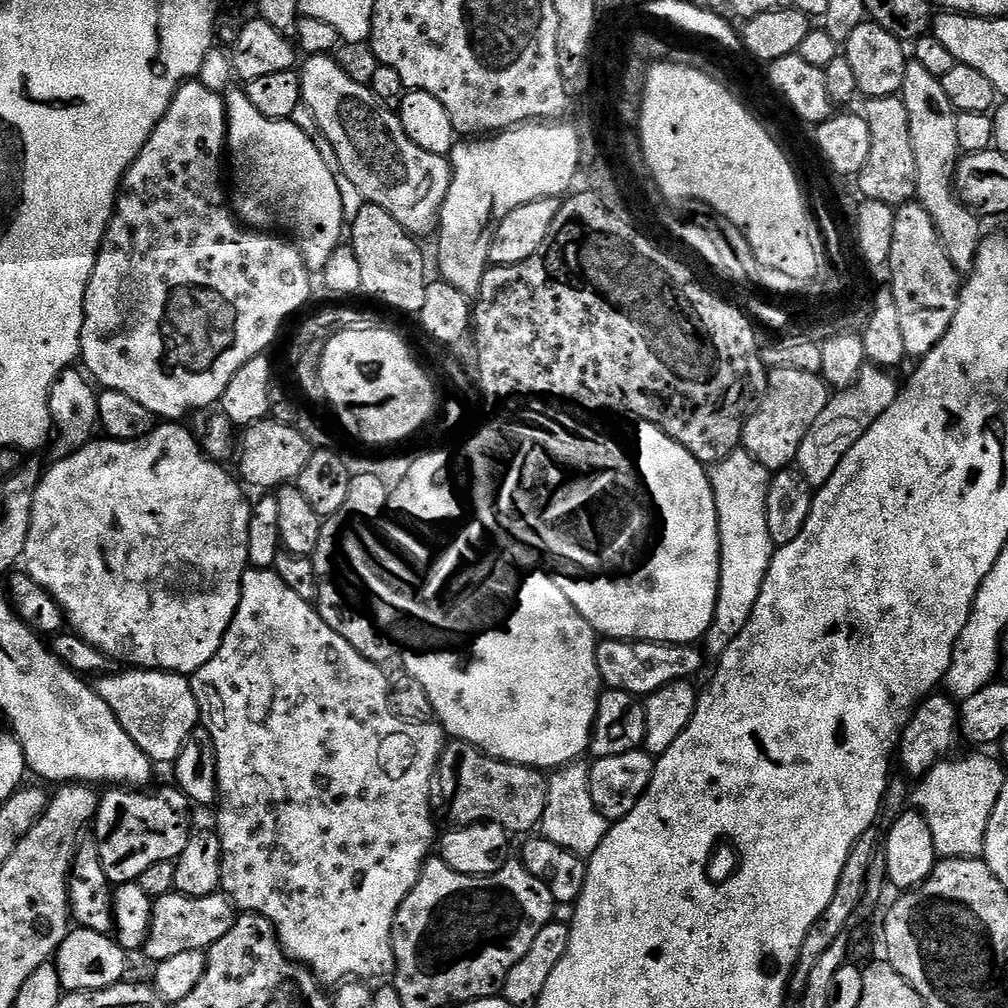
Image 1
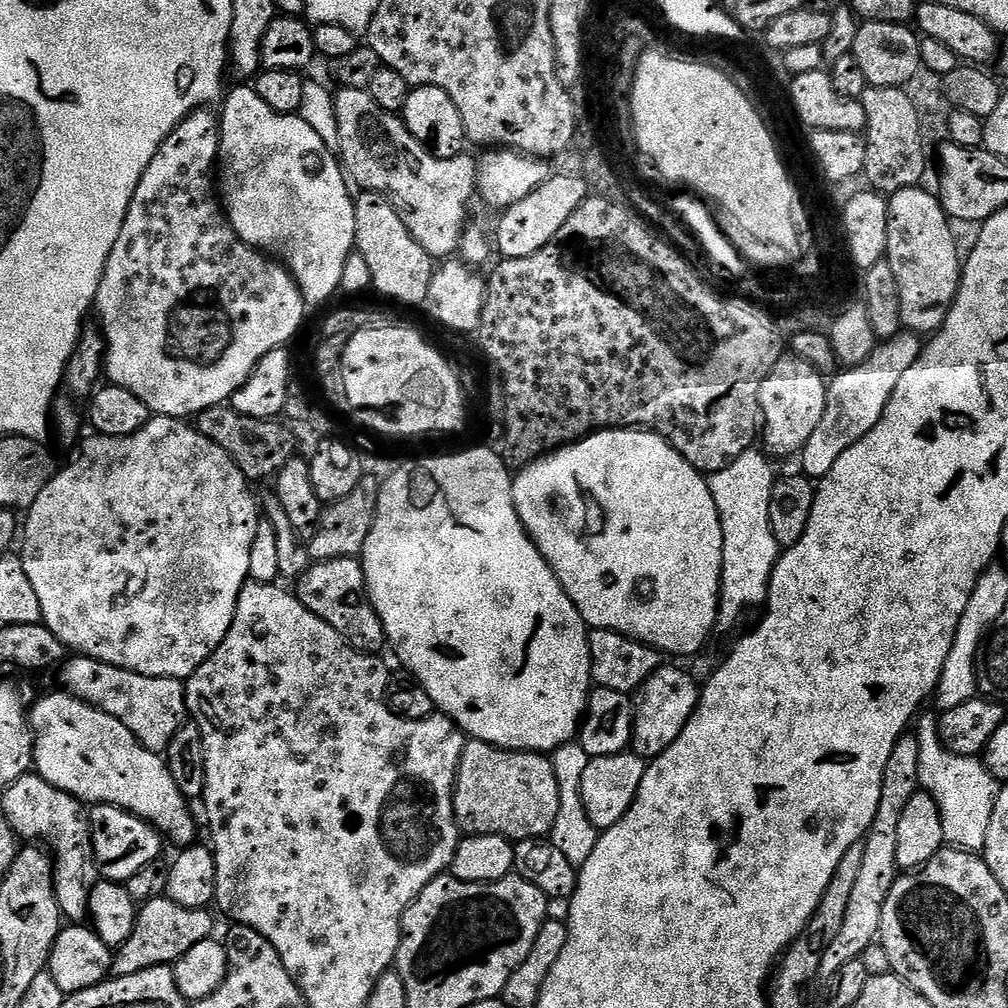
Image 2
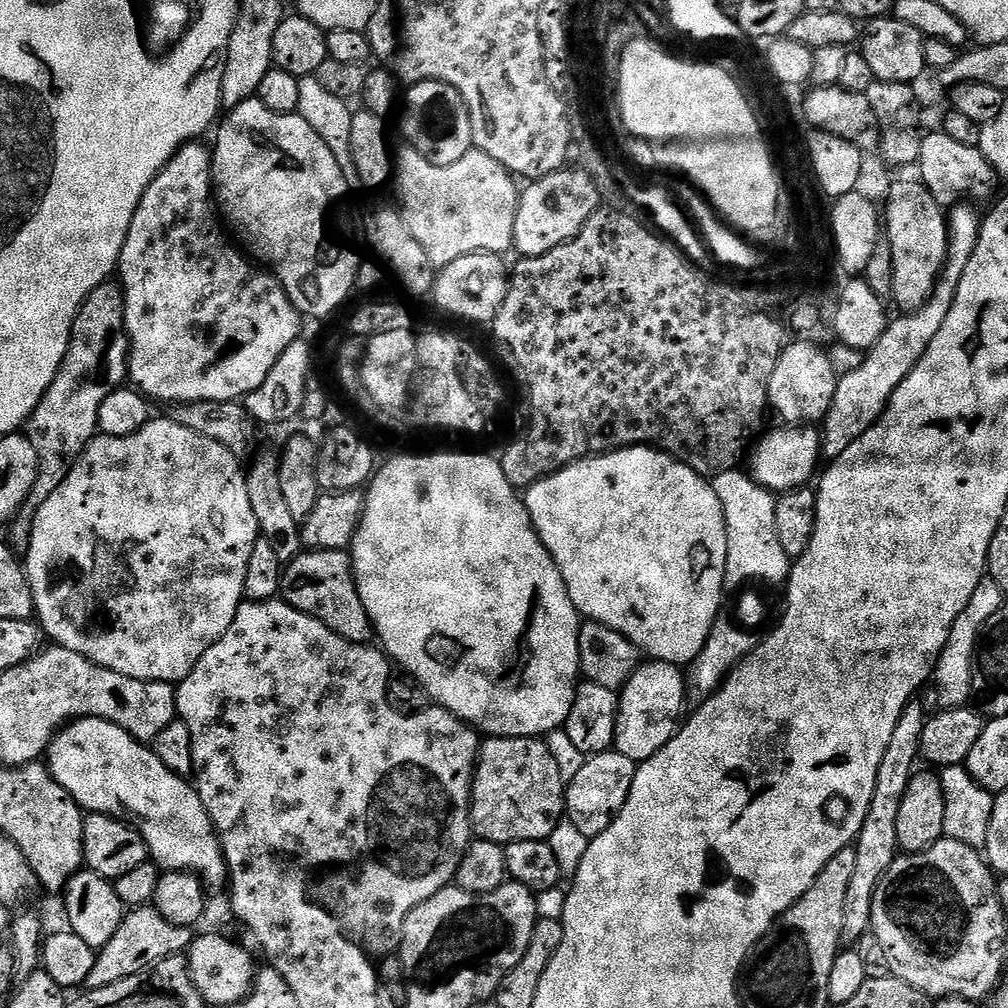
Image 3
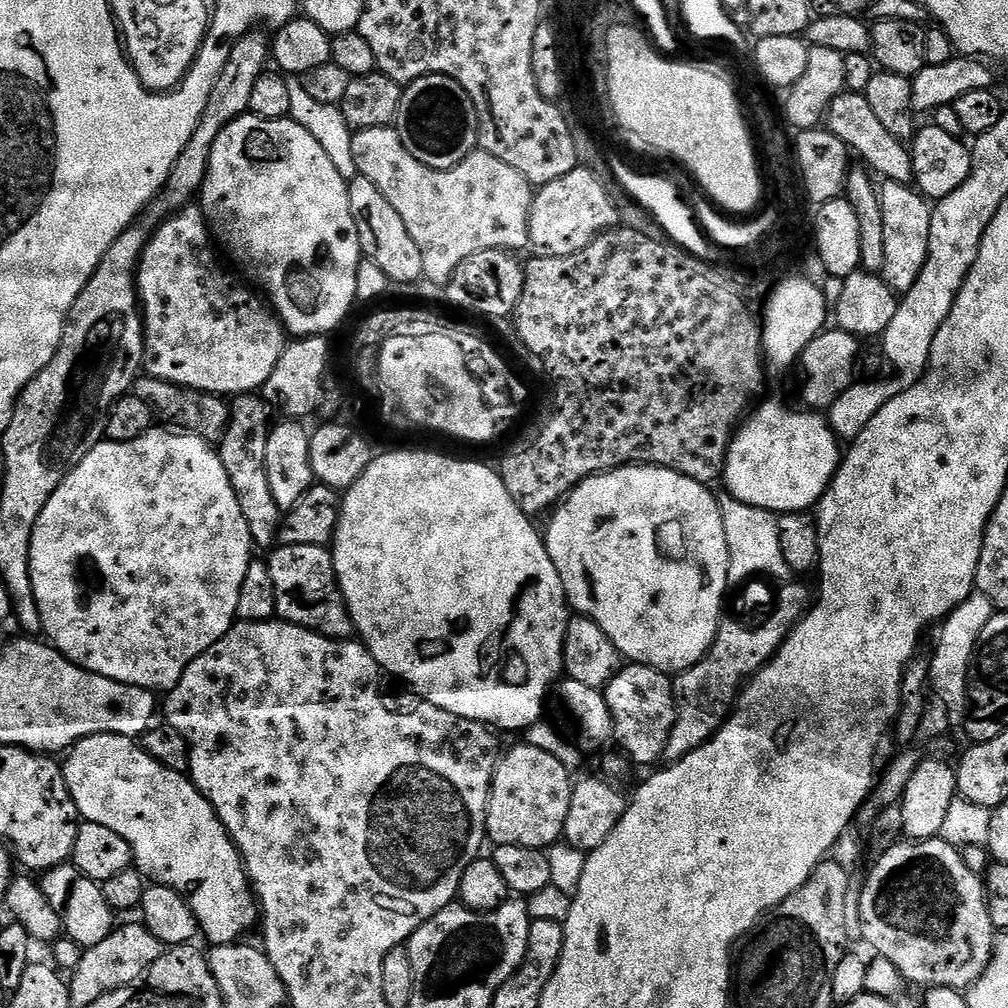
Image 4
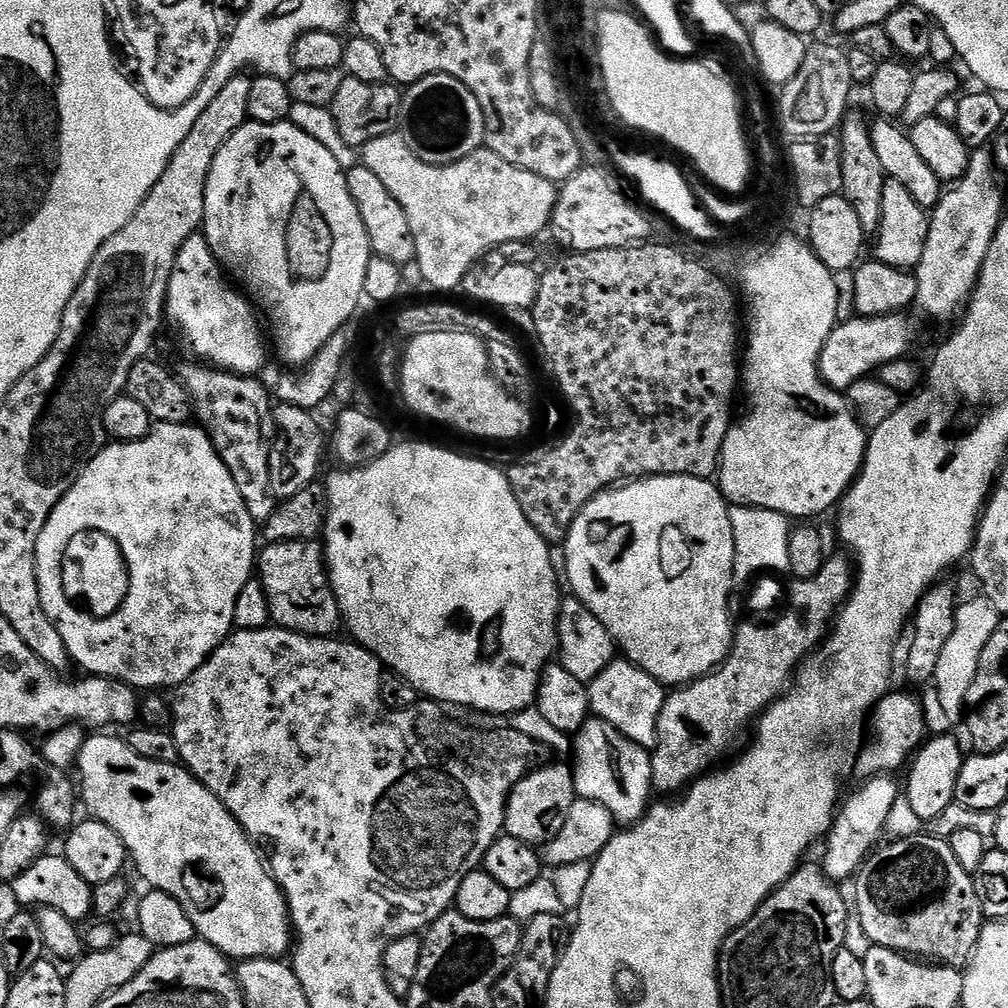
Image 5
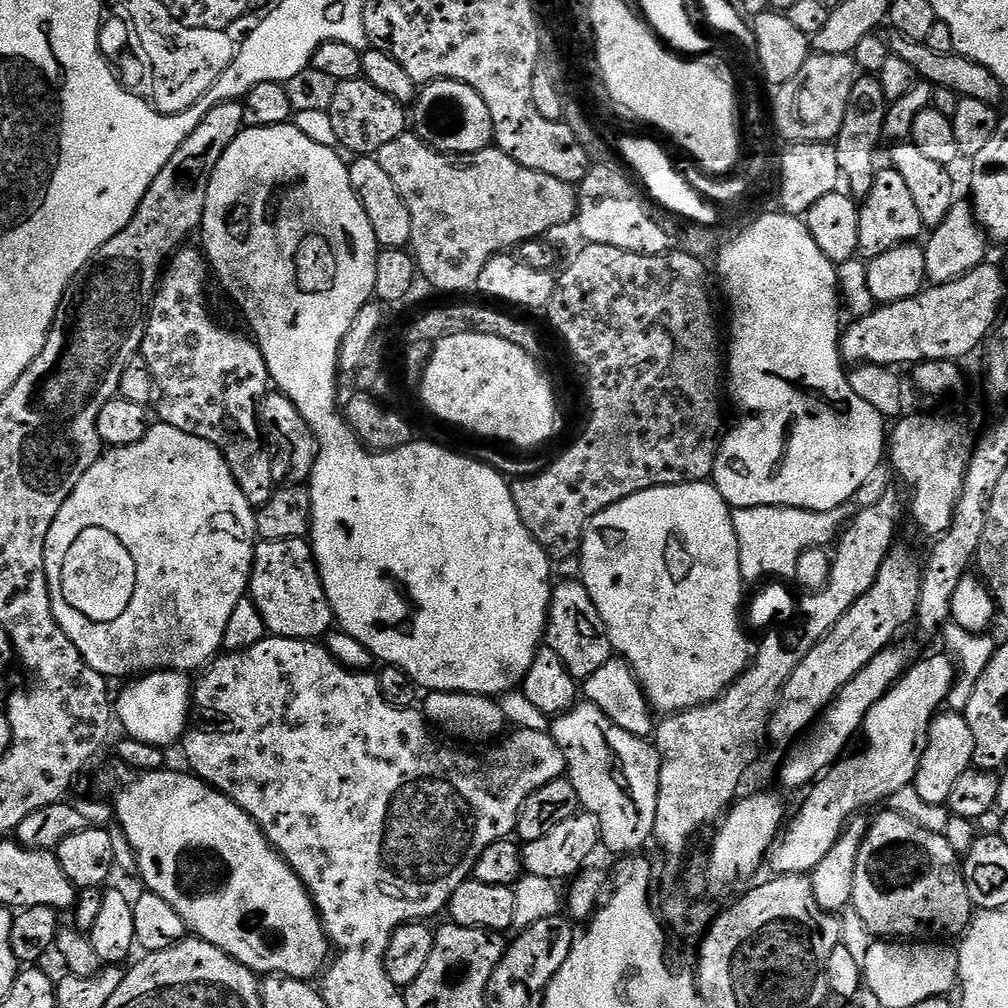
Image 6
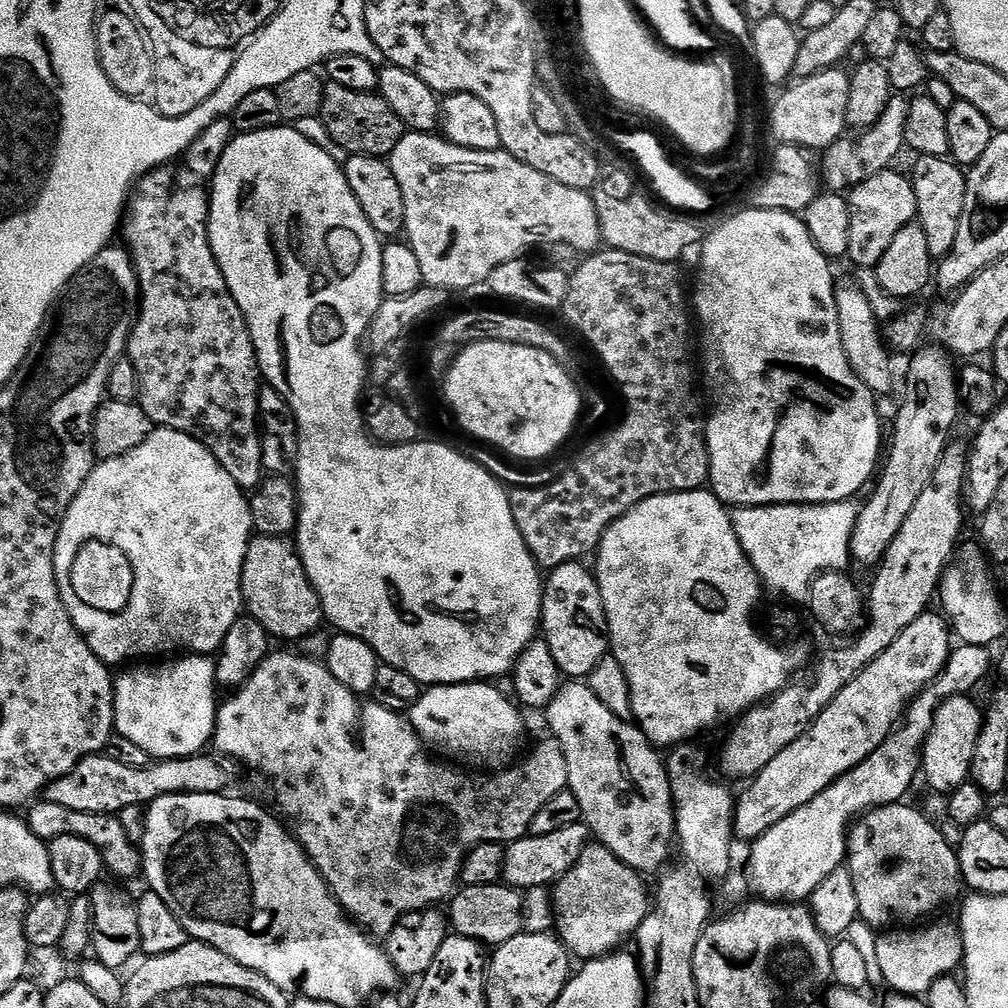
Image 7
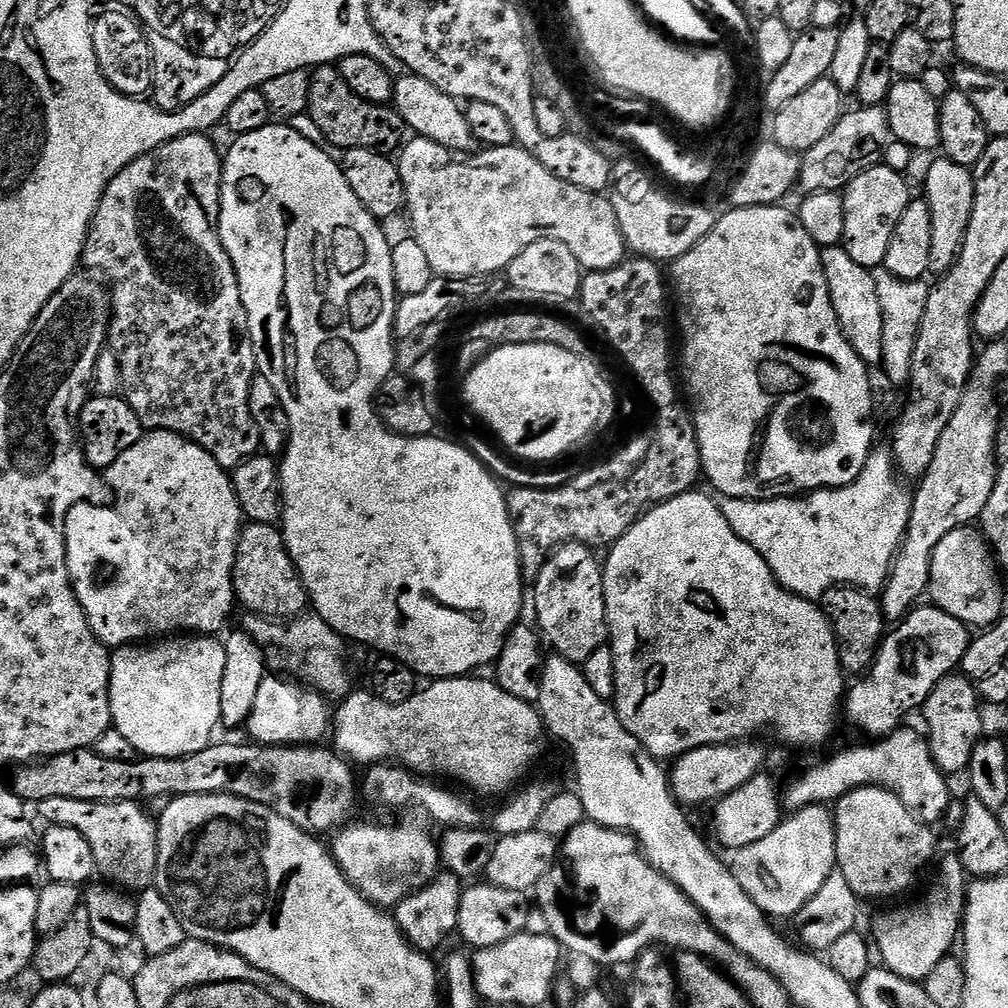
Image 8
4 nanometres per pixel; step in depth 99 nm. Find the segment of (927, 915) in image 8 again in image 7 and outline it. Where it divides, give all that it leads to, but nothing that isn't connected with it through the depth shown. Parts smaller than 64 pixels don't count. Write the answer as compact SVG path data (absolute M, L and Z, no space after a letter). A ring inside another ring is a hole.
M955 923L952 924L932 924L929 928L920 928L917 932L908 932L912 930L888 930L883 933L884 936L880 941L876 944L876 960L874 956L874 964L880 967L880 972L884 975L884 980L889 984L891 991L893 993L902 995L902 996L914 996L917 998L923 997L930 990L930 986L934 986L934 982L938 982L938 978L942 978L943 976L951 976L953 973L957 971L964 963L964 939L962 938L962 934L960 933L959 927Z

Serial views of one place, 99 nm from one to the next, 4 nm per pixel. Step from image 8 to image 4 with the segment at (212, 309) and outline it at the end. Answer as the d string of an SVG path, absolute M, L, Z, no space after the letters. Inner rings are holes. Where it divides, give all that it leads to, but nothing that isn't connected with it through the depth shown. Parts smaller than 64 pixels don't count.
M245 394L235 397L230 404L228 423L219 441L221 444L218 444L220 457L230 474L230 482L238 494L242 514L246 514L253 545L257 549L265 550L271 549L277 543L282 519L278 502L274 502L274 490L270 490L268 473L268 447L274 427L272 416L274 417L273 409L269 408L263 395Z

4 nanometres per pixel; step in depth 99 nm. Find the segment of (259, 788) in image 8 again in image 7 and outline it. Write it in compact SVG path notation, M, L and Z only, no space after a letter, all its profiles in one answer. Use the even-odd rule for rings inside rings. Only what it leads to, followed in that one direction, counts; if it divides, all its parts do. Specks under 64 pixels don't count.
M106 754L87 756L74 766L68 774L58 778L45 788L43 799L54 802L54 806L66 806L66 810L78 810L86 814L124 814L127 808L135 804L147 806L158 798L185 792L186 794L224 794L235 782L233 765L215 755L197 754L179 756L177 760L153 759L145 768L121 766Z

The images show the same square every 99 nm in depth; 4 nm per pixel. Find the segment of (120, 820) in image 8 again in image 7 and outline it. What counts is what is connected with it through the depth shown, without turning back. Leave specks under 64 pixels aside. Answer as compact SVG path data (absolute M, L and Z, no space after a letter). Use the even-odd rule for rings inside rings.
M41 799L33 803L27 809L26 819L30 830L38 838L45 842L51 842L63 836L77 836L86 838L100 853L104 859L104 867L109 873L121 876L121 881L127 882L131 876L139 877L142 872L142 852L139 847L132 845L132 840L128 837L128 832L124 829L123 819L109 814L86 814L78 810L66 810L66 806L54 806L54 802ZM29 811L29 812L28 812ZM28 812L28 813L27 813Z

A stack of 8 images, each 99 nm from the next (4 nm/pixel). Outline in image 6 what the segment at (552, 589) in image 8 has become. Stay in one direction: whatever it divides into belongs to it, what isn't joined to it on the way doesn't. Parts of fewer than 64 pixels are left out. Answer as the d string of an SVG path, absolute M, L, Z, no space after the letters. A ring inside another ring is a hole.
M579 579L564 580L555 585L552 590L552 601L548 607L548 627L546 629L547 647L562 658L566 670L577 682L590 678L590 674L608 660L613 659L612 643L606 634L606 626L602 622L602 614L598 614L598 606L594 606L594 598L586 590L586 586Z

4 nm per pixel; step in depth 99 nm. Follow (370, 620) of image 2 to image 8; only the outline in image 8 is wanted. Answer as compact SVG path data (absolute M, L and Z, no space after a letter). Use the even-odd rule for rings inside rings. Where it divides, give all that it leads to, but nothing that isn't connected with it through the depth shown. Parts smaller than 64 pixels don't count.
M248 522L241 527L232 581L239 607L248 608L244 610L254 616L287 622L305 615L310 604L308 591L286 550L283 531L274 524Z

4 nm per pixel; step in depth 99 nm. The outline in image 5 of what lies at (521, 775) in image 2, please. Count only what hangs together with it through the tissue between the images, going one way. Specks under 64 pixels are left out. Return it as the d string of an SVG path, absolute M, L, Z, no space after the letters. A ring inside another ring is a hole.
M545 763L524 776L508 795L508 805L504 811L504 832L533 846L543 846L553 840L566 826L570 810L578 799L576 795L576 773L564 764Z

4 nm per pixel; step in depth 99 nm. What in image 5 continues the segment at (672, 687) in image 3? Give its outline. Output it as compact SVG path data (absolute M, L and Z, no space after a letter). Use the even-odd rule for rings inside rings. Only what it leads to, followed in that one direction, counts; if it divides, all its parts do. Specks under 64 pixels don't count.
M614 658L598 678L587 681L588 697L592 707L591 715L597 720L610 722L630 742L649 750L655 748L658 738L658 716L662 714L665 685L658 682L646 670L626 658Z

